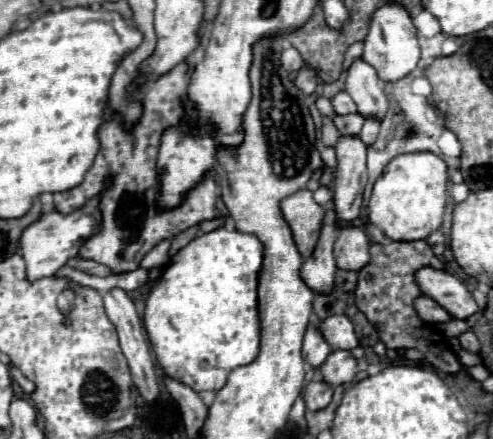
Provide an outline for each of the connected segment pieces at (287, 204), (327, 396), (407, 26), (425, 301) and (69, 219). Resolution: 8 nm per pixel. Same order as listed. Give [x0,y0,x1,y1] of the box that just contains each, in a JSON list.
[[281,190,323,258],[303,382,333,412],[363,2,419,82],[413,296,451,324],[21,196,101,280]]

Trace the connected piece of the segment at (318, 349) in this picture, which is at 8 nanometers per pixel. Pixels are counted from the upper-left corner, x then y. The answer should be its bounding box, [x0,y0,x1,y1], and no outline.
[303,322,331,368]

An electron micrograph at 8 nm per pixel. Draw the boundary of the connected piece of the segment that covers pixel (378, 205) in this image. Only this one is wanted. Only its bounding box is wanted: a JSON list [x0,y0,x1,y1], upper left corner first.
[369,152,447,240]

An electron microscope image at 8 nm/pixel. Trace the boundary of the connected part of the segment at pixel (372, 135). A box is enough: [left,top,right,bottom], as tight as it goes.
[361,118,381,144]

